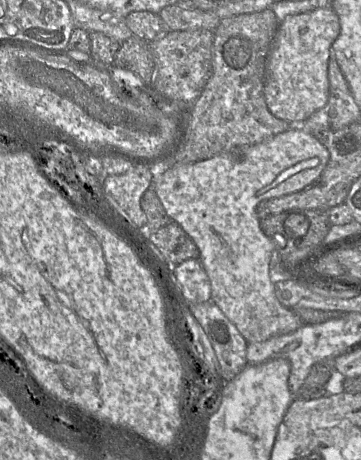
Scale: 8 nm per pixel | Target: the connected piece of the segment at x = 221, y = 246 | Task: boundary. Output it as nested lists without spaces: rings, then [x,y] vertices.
[[[292,126],[285,132],[275,135],[271,139],[259,144],[238,148],[235,151],[220,153],[211,158],[187,164],[166,164],[162,167],[151,170],[153,181],[149,188],[154,188],[160,202],[162,203],[171,221],[179,224],[182,229],[192,238],[199,249],[199,261],[201,262],[211,284],[211,301],[216,304],[224,315],[236,326],[245,340],[250,342],[262,342],[273,336],[294,332],[302,326],[301,320],[293,310],[283,306],[277,299],[274,291],[274,284],[270,280],[270,270],[273,266],[281,264],[278,247],[273,239],[267,237],[260,228],[260,221],[256,215],[256,206],[263,200],[268,200],[290,193],[300,191],[315,182],[329,161],[329,152],[314,135],[302,126]]]

